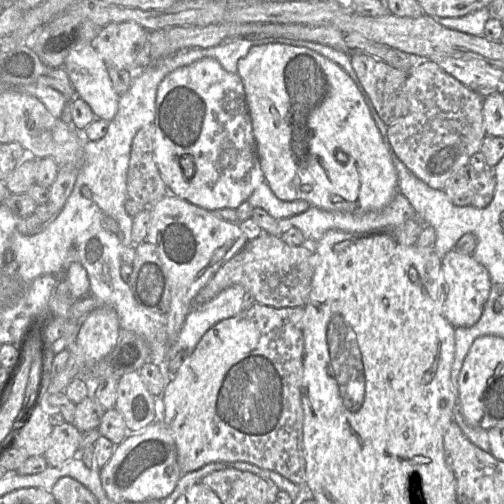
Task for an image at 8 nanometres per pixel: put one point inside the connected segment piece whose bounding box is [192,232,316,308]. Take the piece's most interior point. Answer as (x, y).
(278, 275)

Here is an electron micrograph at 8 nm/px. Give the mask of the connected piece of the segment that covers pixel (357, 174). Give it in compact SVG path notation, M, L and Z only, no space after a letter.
M272 43L253 46L238 61L237 74L244 85L260 167L279 199L305 200L324 210L366 213L385 207L399 192L388 138L380 133L352 78L337 63L306 47Z

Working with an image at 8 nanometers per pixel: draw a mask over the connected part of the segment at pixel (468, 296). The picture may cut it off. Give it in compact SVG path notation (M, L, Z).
M452 249L442 257L441 271L447 284L443 304L446 319L454 328L474 325L480 319L490 293L491 282L487 269L471 254L460 253Z

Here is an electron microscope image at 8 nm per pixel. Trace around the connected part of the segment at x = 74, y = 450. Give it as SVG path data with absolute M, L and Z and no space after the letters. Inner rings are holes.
M64 422L54 426L49 444L43 453L48 466L58 466L79 455L81 431L72 423Z

